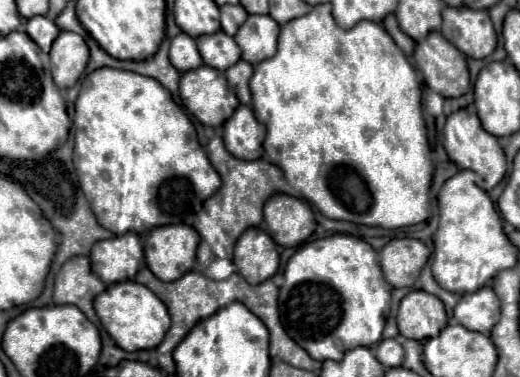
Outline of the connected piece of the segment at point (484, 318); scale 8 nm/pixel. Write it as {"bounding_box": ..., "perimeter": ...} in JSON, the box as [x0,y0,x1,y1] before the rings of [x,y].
{"bounding_box":[455,286,499,334],"perimeter":[[[489,286],[473,294],[463,294],[455,306],[455,320],[467,330],[489,334],[499,322],[499,298]]]}

